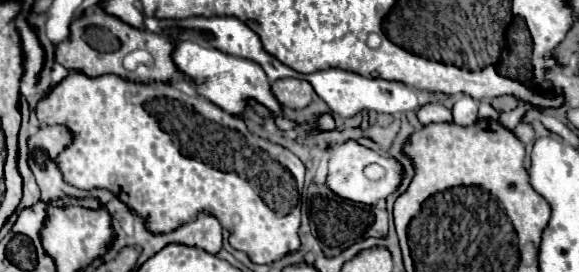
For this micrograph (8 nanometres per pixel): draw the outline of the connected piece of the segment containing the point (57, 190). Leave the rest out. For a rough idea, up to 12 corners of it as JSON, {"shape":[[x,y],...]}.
{"shape":[[65,126],[29,138],[29,168],[41,200],[85,196],[65,184],[55,156],[71,142]]}

